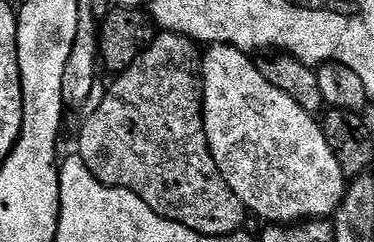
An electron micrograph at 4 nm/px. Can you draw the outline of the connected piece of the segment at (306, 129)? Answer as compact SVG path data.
M229 44L211 45L203 53L202 71L204 74L204 125L206 126L208 145L214 154L214 162L218 162L218 170L222 170L222 178L226 178L230 190L234 190L234 194L238 194L238 198L242 198L245 209L251 215L253 212L254 215L261 216L268 224L295 224L306 220L323 220L331 217L344 197L346 178L342 174L342 166L338 166L338 158L334 156L334 150L327 145L321 121L294 102L285 91L278 90L277 86L266 82L259 63L249 53L238 50L234 46Z

